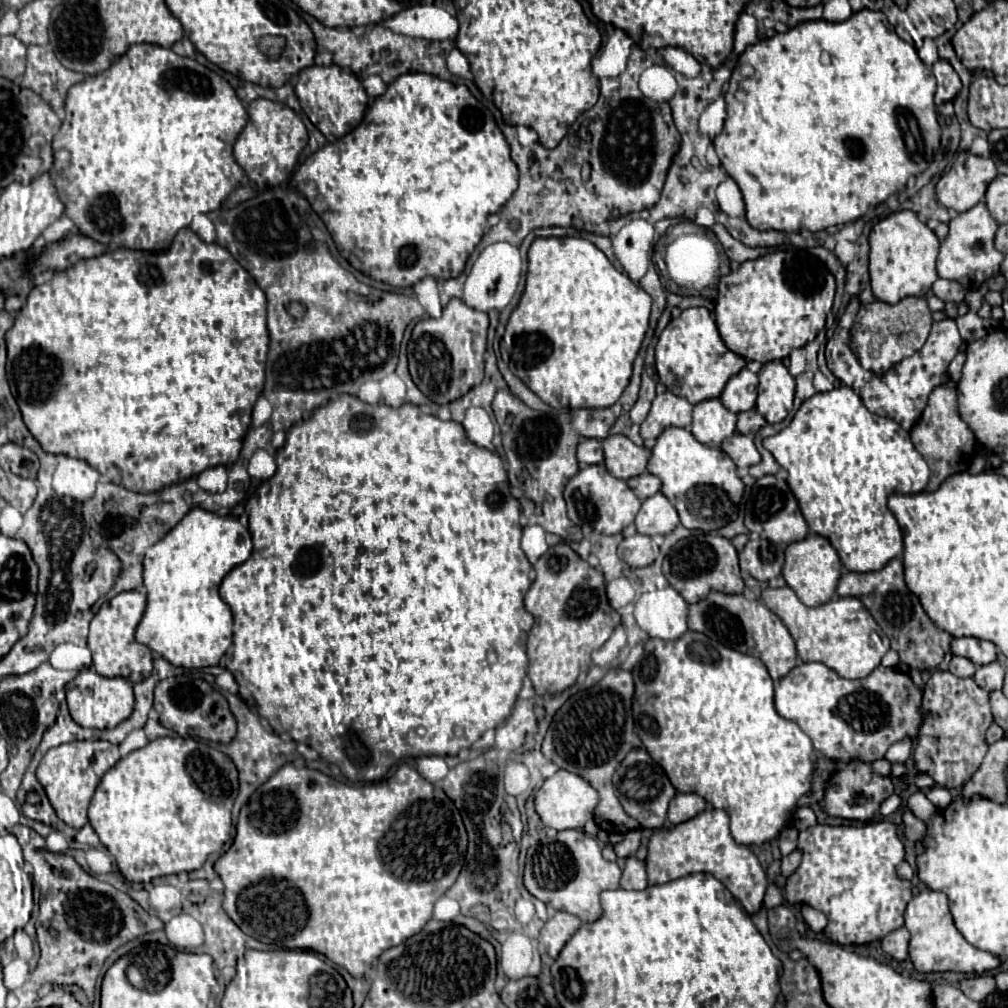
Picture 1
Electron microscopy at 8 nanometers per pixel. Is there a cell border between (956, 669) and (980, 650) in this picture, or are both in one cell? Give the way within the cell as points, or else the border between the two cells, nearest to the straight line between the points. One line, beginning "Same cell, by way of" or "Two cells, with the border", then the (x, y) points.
Two cells, with the border (950, 655), (966, 657), (966, 659), (970, 659), (970, 661), (972, 661), (972, 663), (974, 663), (975, 666), (977, 666)

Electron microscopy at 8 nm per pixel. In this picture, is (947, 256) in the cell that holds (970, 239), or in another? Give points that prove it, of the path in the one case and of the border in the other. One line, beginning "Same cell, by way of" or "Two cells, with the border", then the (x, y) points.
Same cell, by way of (947, 244)

